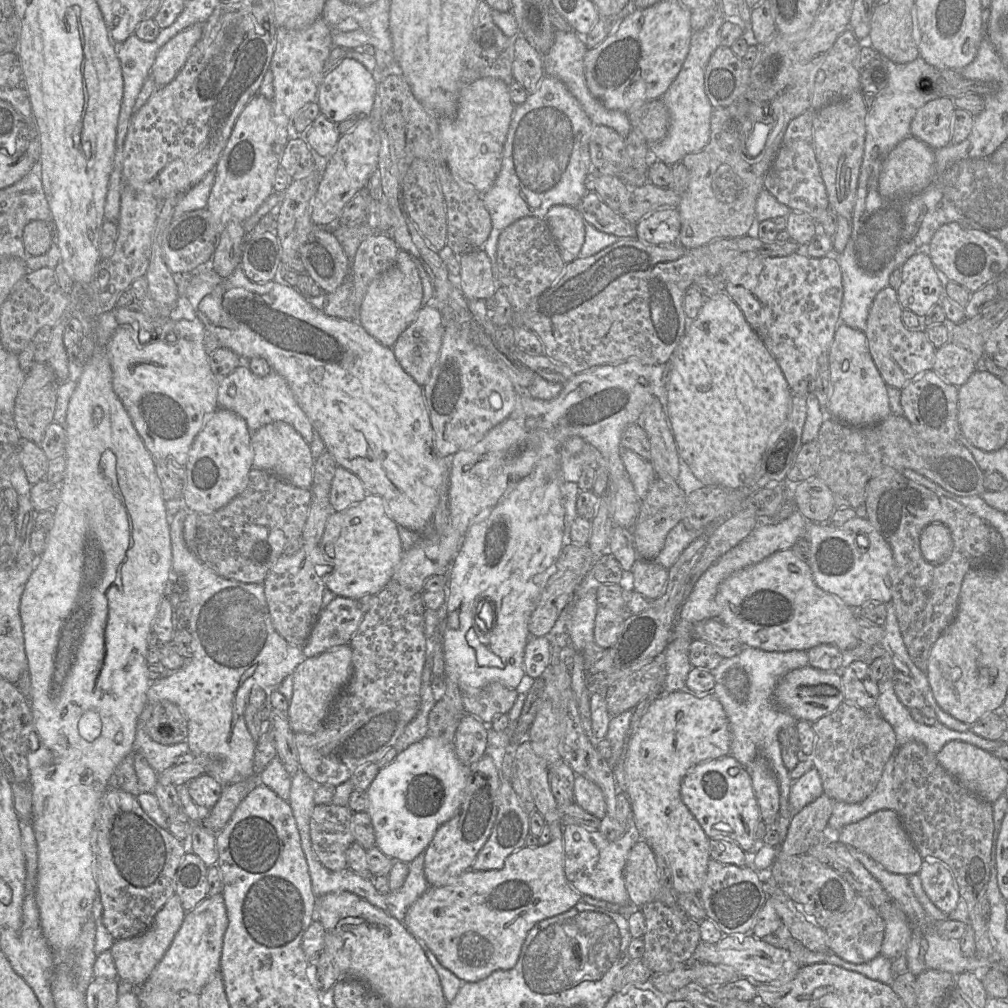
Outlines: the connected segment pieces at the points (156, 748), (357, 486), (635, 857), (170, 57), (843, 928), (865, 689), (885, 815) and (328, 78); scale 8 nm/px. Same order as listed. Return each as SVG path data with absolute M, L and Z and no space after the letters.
M146 702L137 718L133 753L142 755L155 772L161 773L169 768L178 757L188 753L189 746L187 741L174 745L163 745L153 741L148 735L148 724L152 711L152 703Z
M337 466L330 489L330 503L333 511L341 511L360 502L367 491L360 478L350 470Z
M639 840L630 850L624 868L624 881L629 895L630 903L639 909L652 901L660 901L669 907L677 905L677 895L672 889L667 889L661 885L658 876L658 866L654 852L649 844L644 840Z
M202 24L193 25L175 35L159 50L150 71L156 89L166 86L177 76L201 38L202 30Z
M857 894L851 907L825 929L828 950L845 961L861 964L880 954L885 924L875 908L861 895Z
M854 661L842 671L844 701L866 710L877 705L879 697L878 684L872 680L869 664Z
M880 810L839 831L839 842L860 850L882 865L887 871L906 876L919 872L923 858L907 835L902 822L893 810Z
M345 57L332 71L325 74L317 93L320 113L330 122L339 124L350 118L368 117L373 109L377 83L360 62Z

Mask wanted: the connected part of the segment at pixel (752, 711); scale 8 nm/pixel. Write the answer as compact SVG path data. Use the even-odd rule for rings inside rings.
M745 647L740 654L731 658L723 658L717 668L710 670L716 683L713 693L721 703L729 721L731 733L730 755L743 766L750 764L759 755L762 756L767 761L777 780L780 792L780 809L775 822L766 825L766 830L772 828L779 833L780 845L784 841L788 827L793 819L789 805L789 793L793 781L790 777L790 772L783 763L778 734L783 728L796 725L798 721L775 703L774 690L781 678L788 672L806 666L808 666L807 651L769 652ZM732 668L743 669L749 678L749 693L744 703L735 701L724 686L726 674Z

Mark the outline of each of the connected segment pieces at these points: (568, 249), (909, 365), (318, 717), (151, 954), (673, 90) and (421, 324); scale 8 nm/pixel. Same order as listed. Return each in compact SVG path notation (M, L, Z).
M566 205L552 206L545 221L563 261L567 264L577 259L585 239L585 221L577 209Z
M887 286L880 290L869 309L865 336L870 355L887 386L902 389L922 373L932 370L936 348L929 341L923 328L909 329L902 320L897 290Z
M349 644L331 648L321 654L306 658L294 670L293 695L288 707L288 720L294 733L317 732L331 705L347 685L352 674L352 650Z
M174 894L157 913L152 925L143 934L128 939L115 940L110 952L117 970L117 979L129 982L136 987L142 985L170 947L183 923L185 914L186 911L183 909L179 897Z
M718 4L711 22L705 28L692 32L689 52L682 68L661 97L670 114L670 126L663 140L649 144L649 153L657 161L672 166L686 155L702 151L710 141L710 119L714 108L706 95L704 75L711 55L720 47L719 30L724 21L725 16Z
M434 306L420 308L413 322L399 336L392 347L393 353L402 369L423 387L433 368L442 344L444 320L441 312Z

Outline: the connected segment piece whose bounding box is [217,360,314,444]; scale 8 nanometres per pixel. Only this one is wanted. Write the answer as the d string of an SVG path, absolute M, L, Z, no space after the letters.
M240 360L239 366L224 378L220 378L217 403L219 407L242 417L252 432L266 424L282 421L293 426L308 444L313 440L313 425L298 404L286 379L273 370L268 375L259 377L249 369L248 360Z

